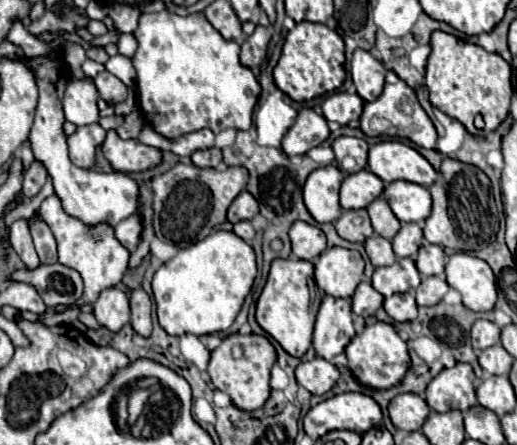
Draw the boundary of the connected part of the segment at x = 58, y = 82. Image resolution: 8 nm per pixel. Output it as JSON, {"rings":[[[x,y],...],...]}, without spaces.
{"rings":[[[57,39],[51,43],[53,47],[53,57],[37,57],[37,59],[29,59],[29,67],[33,69],[35,77],[37,77],[37,87],[39,87],[39,105],[35,111],[35,123],[33,129],[29,133],[29,141],[33,145],[33,153],[35,159],[41,161],[55,185],[55,193],[59,195],[63,209],[81,219],[87,225],[97,225],[97,223],[109,223],[109,225],[117,225],[119,221],[131,217],[135,213],[135,209],[139,209],[139,183],[129,177],[127,173],[97,173],[97,171],[89,171],[89,169],[79,169],[75,165],[71,165],[69,155],[67,155],[67,137],[63,135],[63,93],[67,87],[67,81],[71,79],[69,75],[69,67],[65,65],[65,61],[59,57],[63,55],[63,45],[65,39]]]}

